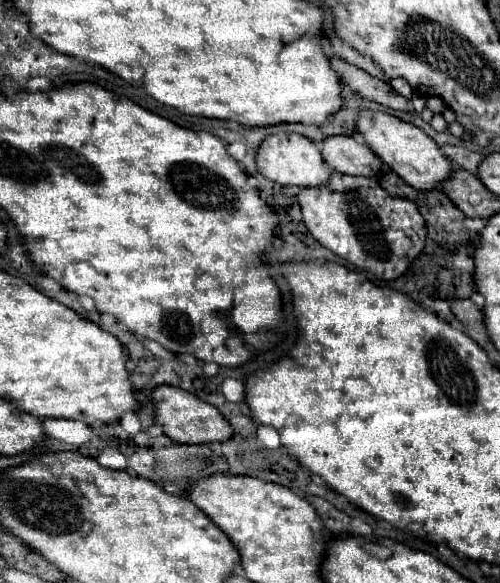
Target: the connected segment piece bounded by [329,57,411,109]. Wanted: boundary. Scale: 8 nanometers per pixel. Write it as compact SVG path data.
M329 57L329 63L331 63L331 69L335 69L339 79L343 81L343 85L347 85L351 91L359 93L361 97L377 101L391 109L409 109L411 107L409 101L403 99L401 95L397 95L389 83L385 83L377 77L371 77L367 71L363 71L339 57Z

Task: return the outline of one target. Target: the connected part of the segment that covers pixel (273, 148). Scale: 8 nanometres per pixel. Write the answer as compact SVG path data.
M275 133L263 139L261 145L257 147L255 165L265 179L271 179L281 185L297 185L297 187L323 185L323 181L327 181L327 177L331 177L333 173L331 167L327 167L325 161L321 161L317 143L297 133Z

